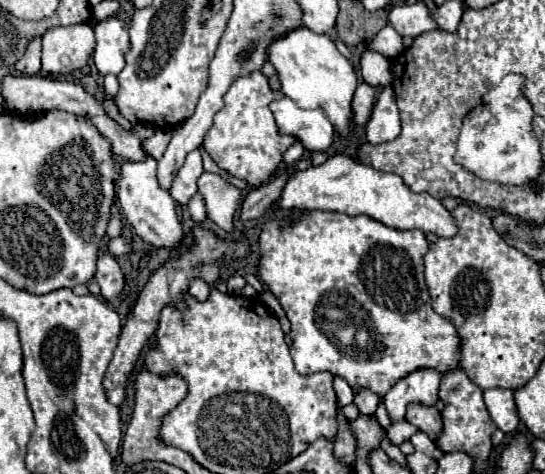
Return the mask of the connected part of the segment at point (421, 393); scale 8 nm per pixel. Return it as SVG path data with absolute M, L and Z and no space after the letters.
M420 370L408 374L404 380L386 394L386 410L392 422L406 420L408 404L422 404L434 406L438 402L438 388L442 376L432 370Z

